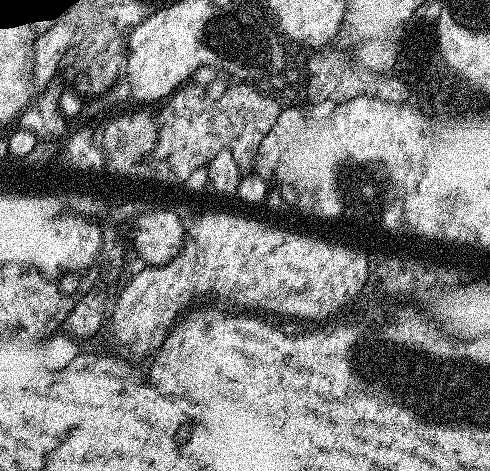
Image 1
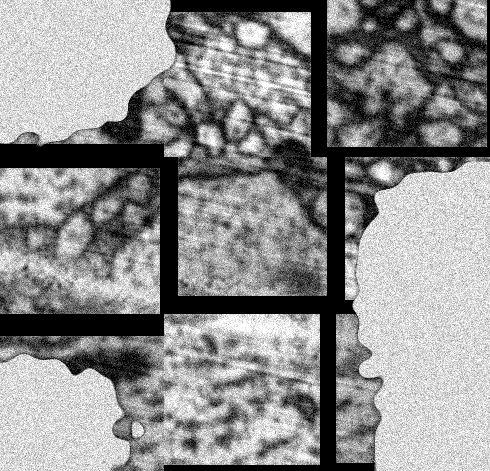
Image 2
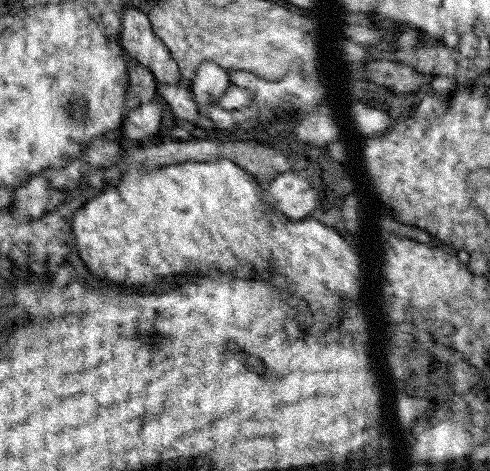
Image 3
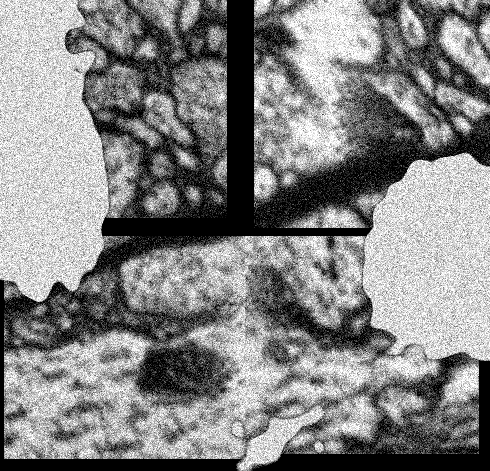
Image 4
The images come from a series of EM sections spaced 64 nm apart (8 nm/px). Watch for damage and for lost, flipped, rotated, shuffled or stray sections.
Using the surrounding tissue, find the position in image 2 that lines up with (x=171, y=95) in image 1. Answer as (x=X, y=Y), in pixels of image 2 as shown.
(x=295, y=54)

